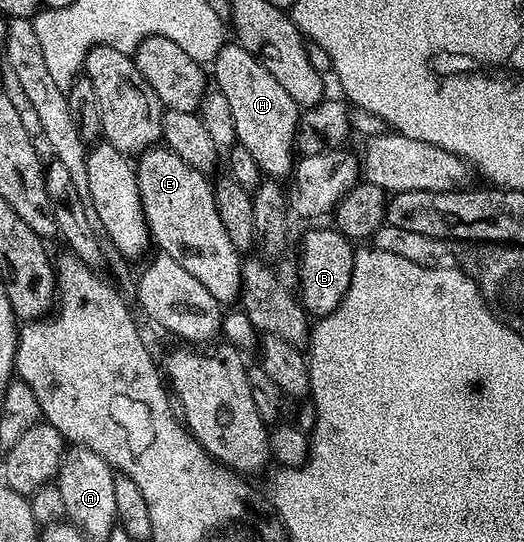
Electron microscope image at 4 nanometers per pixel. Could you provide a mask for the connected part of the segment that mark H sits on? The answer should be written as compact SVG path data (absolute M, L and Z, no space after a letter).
M226 43L212 62L212 81L217 92L228 99L228 108L232 111L232 123L236 123L237 144L243 145L251 153L252 159L262 168L263 174L270 179L286 179L291 176L296 164L296 138L298 135L298 118L300 106L264 71L264 67L244 47L237 43Z

